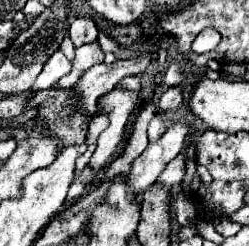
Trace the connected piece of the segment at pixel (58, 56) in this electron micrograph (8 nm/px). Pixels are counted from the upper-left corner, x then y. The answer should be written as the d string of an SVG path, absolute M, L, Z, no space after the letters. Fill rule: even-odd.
M58 49L58 51L46 61L46 65L44 65L42 73L38 75L36 83L32 85L32 89L38 91L38 89L48 89L48 87L52 87L60 77L64 77L66 73L70 73L70 69L72 69L72 61L66 59L64 51Z

